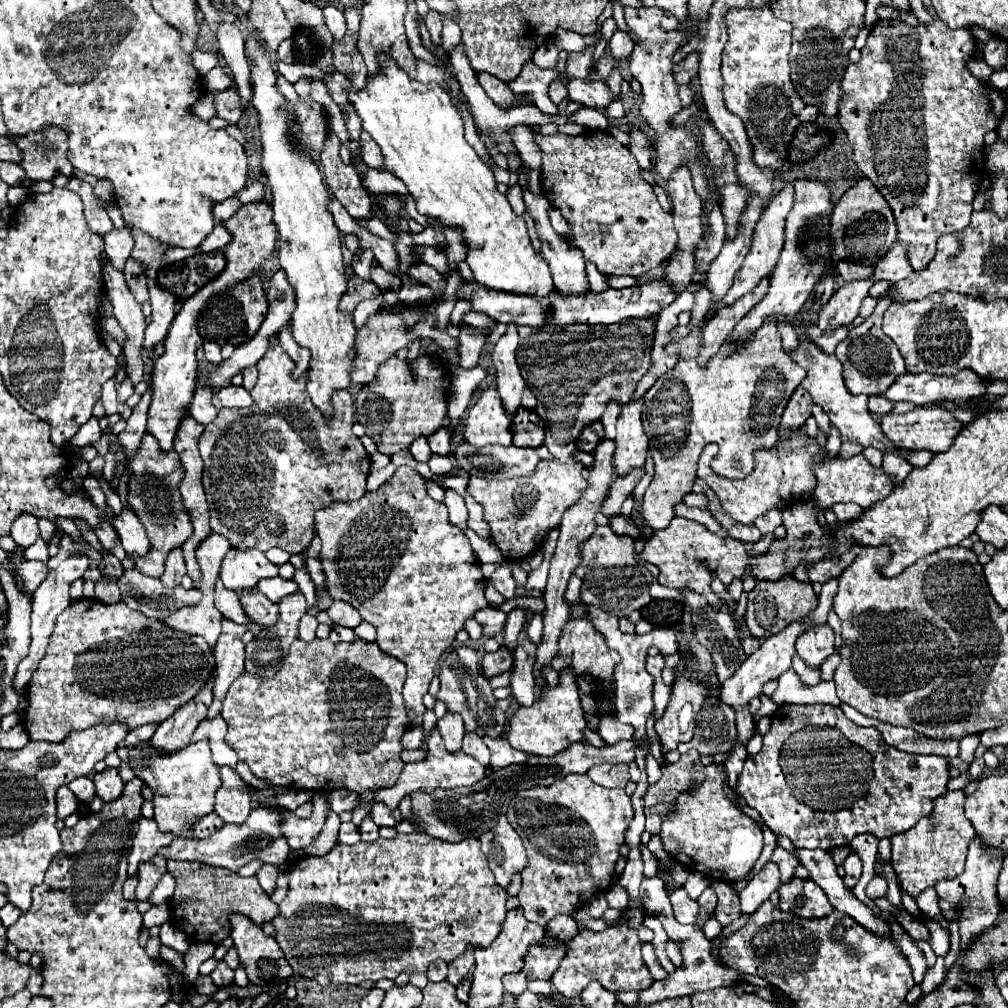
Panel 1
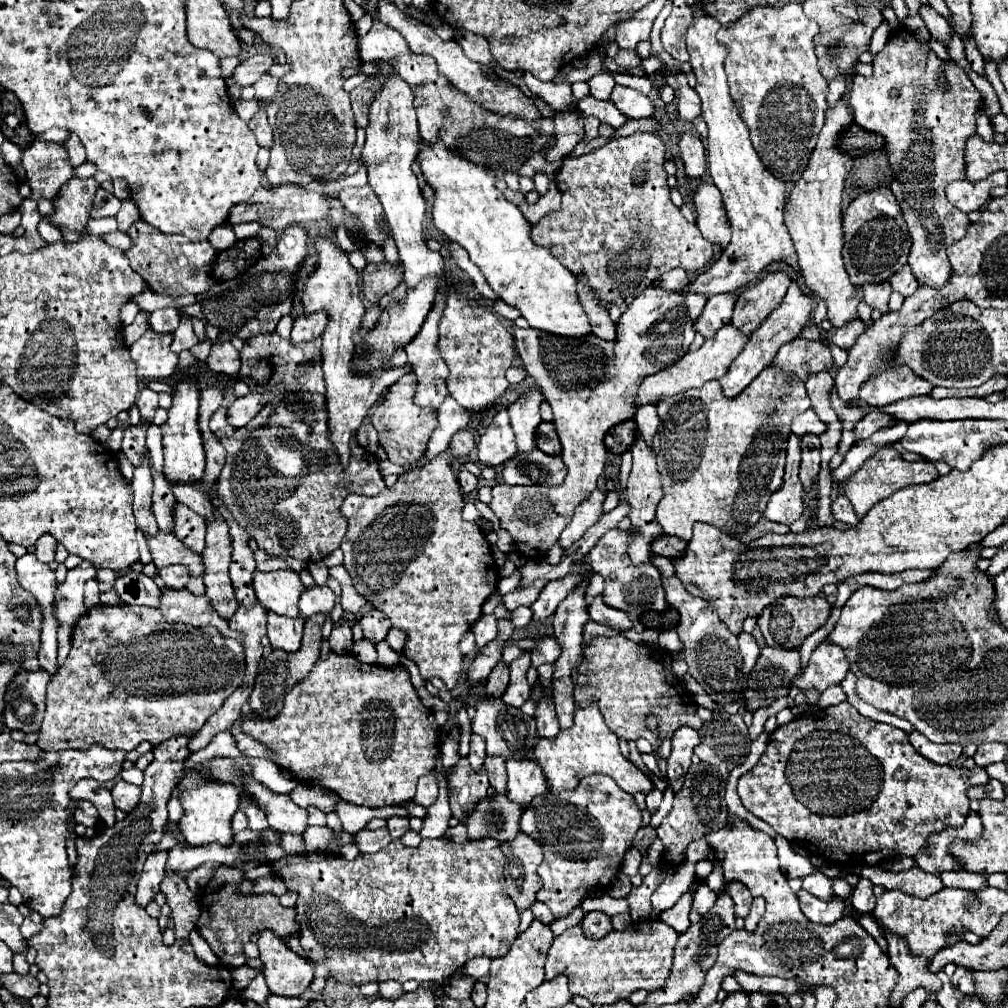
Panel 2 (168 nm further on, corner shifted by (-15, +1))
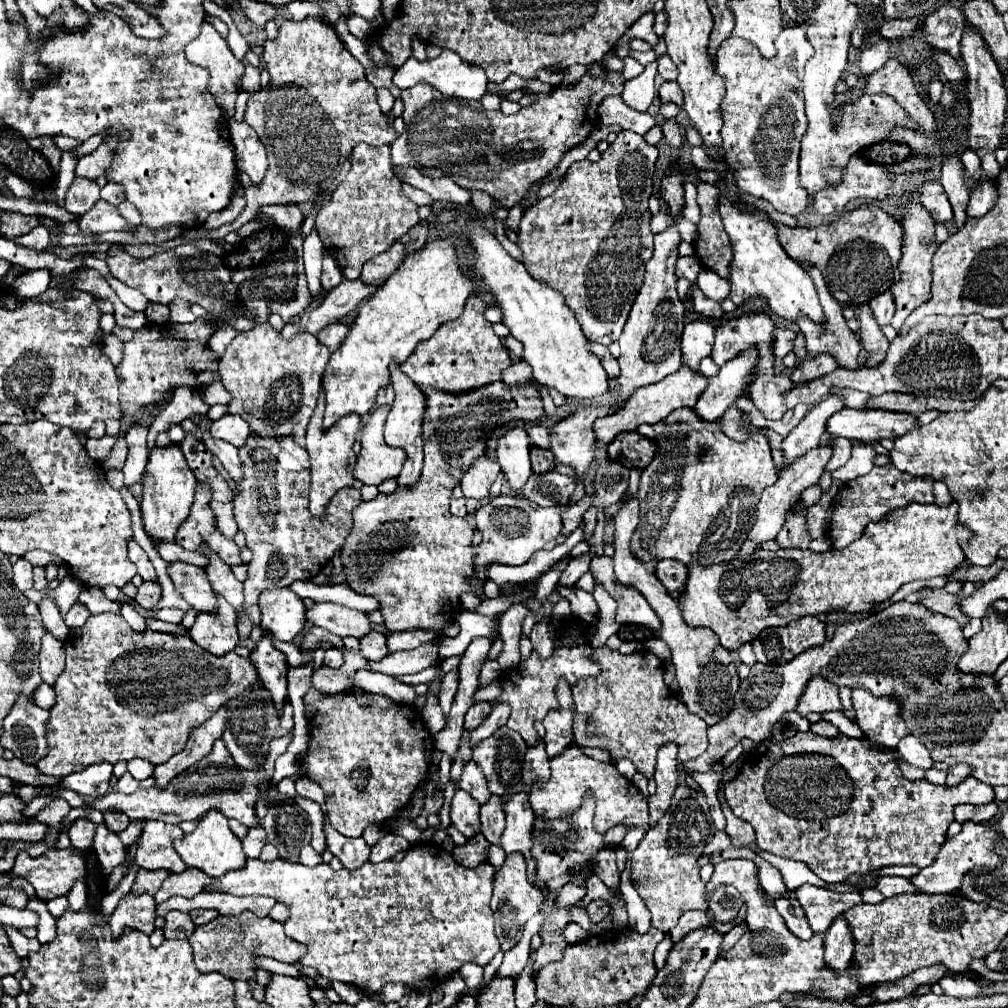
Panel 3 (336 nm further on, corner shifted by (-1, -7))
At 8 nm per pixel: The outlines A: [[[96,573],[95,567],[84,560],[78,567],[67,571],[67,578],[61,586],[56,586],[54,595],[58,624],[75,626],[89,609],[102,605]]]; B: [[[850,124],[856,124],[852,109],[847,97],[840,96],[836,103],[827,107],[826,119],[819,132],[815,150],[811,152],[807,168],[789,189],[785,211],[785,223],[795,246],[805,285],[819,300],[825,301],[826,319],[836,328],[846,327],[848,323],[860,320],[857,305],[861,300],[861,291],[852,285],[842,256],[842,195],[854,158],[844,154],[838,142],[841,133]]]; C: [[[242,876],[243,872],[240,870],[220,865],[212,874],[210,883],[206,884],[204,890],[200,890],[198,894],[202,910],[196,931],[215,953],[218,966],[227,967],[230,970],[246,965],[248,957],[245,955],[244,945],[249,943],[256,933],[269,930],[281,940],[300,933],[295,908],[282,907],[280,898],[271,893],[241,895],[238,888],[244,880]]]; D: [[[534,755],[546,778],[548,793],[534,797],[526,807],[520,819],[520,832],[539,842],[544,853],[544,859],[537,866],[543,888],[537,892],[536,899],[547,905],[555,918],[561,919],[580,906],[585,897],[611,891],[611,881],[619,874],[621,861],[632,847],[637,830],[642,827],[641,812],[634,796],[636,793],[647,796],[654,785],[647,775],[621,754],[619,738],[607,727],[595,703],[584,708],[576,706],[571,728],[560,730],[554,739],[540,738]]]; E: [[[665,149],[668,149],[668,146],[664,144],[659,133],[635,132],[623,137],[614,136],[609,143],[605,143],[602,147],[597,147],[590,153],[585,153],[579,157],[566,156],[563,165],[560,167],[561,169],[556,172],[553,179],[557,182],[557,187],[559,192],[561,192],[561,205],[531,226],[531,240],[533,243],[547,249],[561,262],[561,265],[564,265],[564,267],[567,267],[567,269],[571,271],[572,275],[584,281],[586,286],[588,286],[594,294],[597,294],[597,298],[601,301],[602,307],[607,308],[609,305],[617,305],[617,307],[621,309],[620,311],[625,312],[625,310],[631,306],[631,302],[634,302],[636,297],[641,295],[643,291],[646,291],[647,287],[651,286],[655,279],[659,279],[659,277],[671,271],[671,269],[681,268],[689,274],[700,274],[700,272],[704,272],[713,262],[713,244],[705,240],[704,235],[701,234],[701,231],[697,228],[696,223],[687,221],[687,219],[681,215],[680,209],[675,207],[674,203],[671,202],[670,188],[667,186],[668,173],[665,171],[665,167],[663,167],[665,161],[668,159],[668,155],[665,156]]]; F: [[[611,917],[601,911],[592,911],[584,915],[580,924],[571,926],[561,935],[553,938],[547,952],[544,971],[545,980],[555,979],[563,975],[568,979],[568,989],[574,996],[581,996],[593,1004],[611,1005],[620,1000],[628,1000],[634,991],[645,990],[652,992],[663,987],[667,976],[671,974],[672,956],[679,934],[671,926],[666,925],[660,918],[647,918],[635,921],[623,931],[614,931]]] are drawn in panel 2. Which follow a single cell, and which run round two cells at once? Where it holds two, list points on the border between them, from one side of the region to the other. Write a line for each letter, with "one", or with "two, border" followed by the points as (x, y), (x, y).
A: two, border (95, 578), (90, 578), (83, 585), (83, 603), (88, 609)
B: one
C: one
D: two, border (548, 791), (559, 793), (562, 790), (571, 790), (588, 774), (604, 773), (633, 796)
E: one
F: two, border (579, 924), (580, 929), (589, 938), (600, 938), (611, 930), (613, 931)

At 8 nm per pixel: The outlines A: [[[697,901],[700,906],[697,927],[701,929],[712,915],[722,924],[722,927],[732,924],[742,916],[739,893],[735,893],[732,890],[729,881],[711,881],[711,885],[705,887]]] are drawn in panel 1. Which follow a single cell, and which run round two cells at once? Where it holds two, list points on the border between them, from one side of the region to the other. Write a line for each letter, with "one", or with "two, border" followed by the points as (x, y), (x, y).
A: two, border (711, 884), (716, 895), (713, 915)

